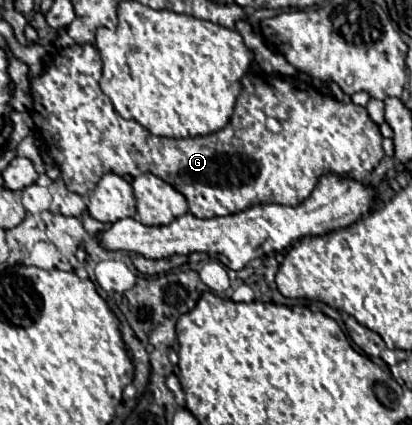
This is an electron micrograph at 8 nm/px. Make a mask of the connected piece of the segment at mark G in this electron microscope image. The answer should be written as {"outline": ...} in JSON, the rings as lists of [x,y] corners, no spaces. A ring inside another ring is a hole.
{"outline":[[[71,45],[57,53],[45,73],[31,79],[29,93],[33,99],[33,123],[37,127],[37,137],[41,139],[47,153],[53,157],[61,171],[61,179],[69,191],[79,195],[89,195],[95,189],[97,181],[105,173],[131,175],[153,173],[163,181],[171,183],[179,193],[185,195],[189,211],[199,219],[211,219],[217,215],[231,215],[247,209],[249,205],[299,205],[303,203],[321,175],[343,175],[359,183],[367,181],[377,163],[385,157],[381,147],[379,127],[369,119],[365,107],[353,103],[341,103],[335,97],[321,95],[303,79],[293,77],[275,77],[275,75],[257,75],[247,73],[241,79],[241,95],[237,97],[235,113],[229,125],[217,133],[205,137],[189,139],[167,139],[151,135],[137,121],[125,121],[113,107],[113,103],[101,93],[101,55],[93,45]],[[267,115],[273,115],[281,121],[283,131],[271,133],[265,127]]]}

